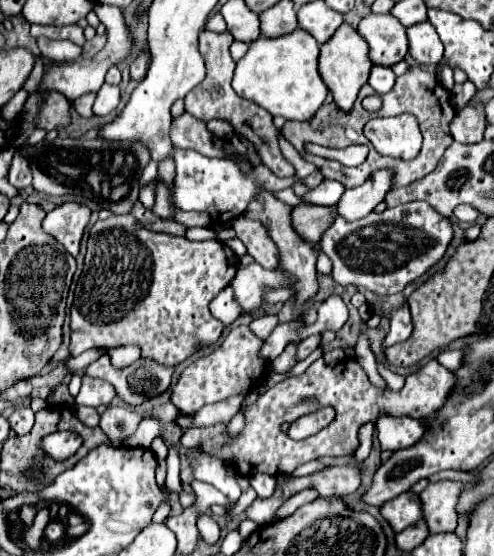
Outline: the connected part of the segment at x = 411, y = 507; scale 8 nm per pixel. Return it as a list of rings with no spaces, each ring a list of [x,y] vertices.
[[[402,492],[398,498],[390,500],[380,508],[382,518],[392,526],[392,530],[398,534],[410,524],[418,522],[422,518],[422,502],[412,492]]]

